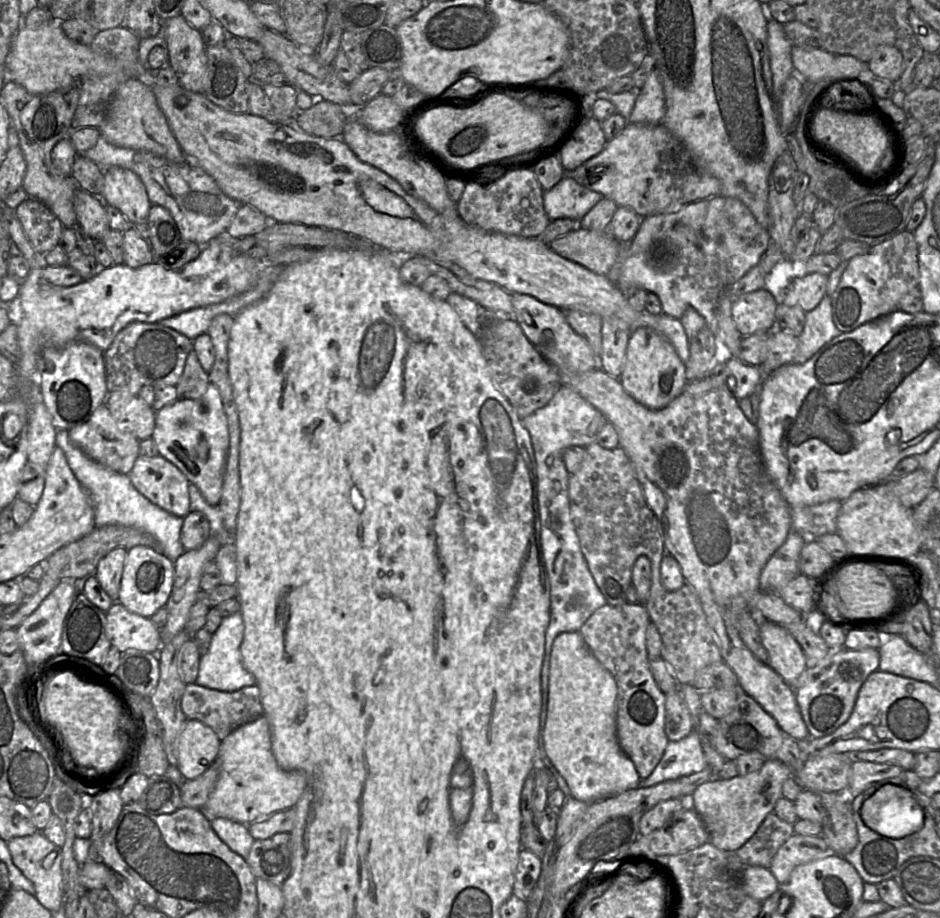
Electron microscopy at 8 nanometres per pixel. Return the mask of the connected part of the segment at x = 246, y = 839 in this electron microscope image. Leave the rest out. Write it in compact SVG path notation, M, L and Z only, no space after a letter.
M215 818L210 824L217 836L233 852L244 860L247 859L254 842L247 825L226 818Z

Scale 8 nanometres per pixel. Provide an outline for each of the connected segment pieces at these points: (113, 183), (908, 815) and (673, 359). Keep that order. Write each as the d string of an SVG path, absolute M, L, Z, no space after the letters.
M118 166L104 169L103 190L98 197L119 209L131 224L147 221L152 206L139 176Z
M890 785L863 802L860 817L869 829L892 839L911 835L923 825L923 811L914 796Z
M638 328L631 332L619 381L637 402L650 409L661 409L684 391L687 383L685 364L663 335L650 328Z

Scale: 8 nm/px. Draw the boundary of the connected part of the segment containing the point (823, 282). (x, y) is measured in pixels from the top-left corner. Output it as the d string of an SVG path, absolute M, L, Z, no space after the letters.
M808 273L795 278L783 294L782 303L800 308L805 314L814 309L826 295L828 275Z

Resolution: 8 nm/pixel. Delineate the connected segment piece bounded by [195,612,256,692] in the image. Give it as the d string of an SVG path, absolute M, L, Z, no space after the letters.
M240 612L224 617L212 634L207 651L201 655L196 684L223 692L233 692L244 687L256 685L255 677L242 663L240 646L243 640L244 623Z

